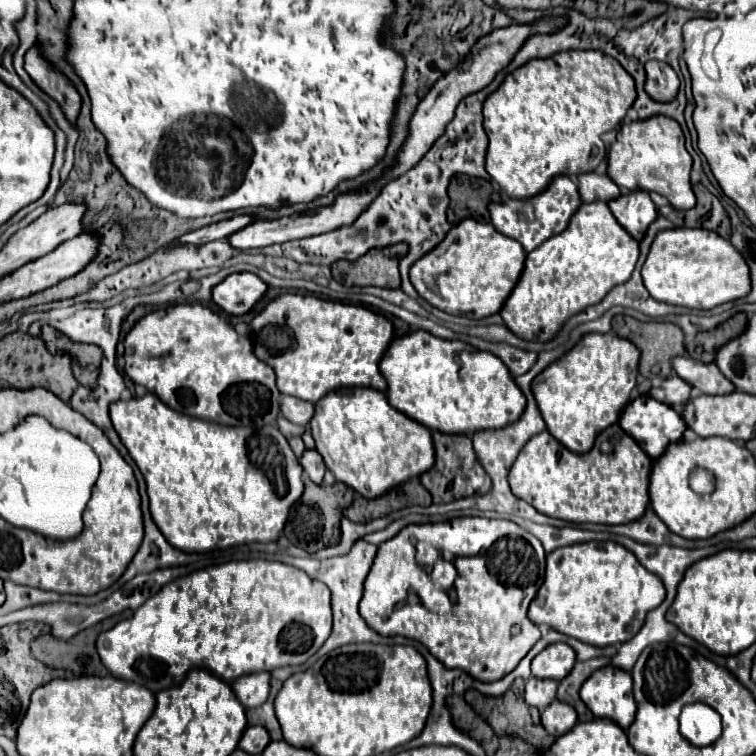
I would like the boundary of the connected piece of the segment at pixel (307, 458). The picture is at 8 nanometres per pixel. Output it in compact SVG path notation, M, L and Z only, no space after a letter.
M306 449L304 455L300 457L300 465L304 467L304 471L308 473L308 477L314 483L322 483L324 473L326 473L326 465L324 465L322 455L316 449Z

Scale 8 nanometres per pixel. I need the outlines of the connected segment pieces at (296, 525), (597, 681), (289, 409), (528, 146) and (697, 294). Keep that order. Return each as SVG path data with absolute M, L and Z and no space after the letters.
M306 481L306 491L300 497L300 501L290 509L290 517L284 527L284 535L294 543L296 547L302 547L310 553L320 551L324 547L336 545L340 541L340 517L342 509L350 505L350 487L346 485L314 485L312 481Z
M612 665L598 669L582 685L580 697L596 717L610 719L622 729L634 721L636 703L632 697L632 679L624 669Z
M286 395L280 403L280 409L284 413L284 417L296 425L302 425L306 427L314 415L314 405L312 403L306 403L302 399L296 399L296 397L290 397Z
M560 51L546 59L534 59L512 71L504 83L484 101L484 129L490 145L486 171L500 192L512 199L530 199L558 175L582 175L594 171L606 159L602 135L616 129L636 99L632 75L602 51Z
M668 229L656 235L642 279L650 295L662 303L688 309L714 309L750 293L750 269L728 239L702 229Z

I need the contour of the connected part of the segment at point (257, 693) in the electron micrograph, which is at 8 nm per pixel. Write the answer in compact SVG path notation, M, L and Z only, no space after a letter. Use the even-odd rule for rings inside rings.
M254 673L254 675L242 675L242 679L236 679L232 683L234 693L238 695L238 701L246 707L260 707L268 699L270 691L270 673Z

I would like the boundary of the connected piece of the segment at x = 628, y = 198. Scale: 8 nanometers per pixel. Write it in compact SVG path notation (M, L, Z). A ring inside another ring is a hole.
M632 191L622 195L610 201L608 207L618 223L622 223L622 227L626 227L626 231L638 241L644 239L648 225L658 217L658 211L646 191Z

